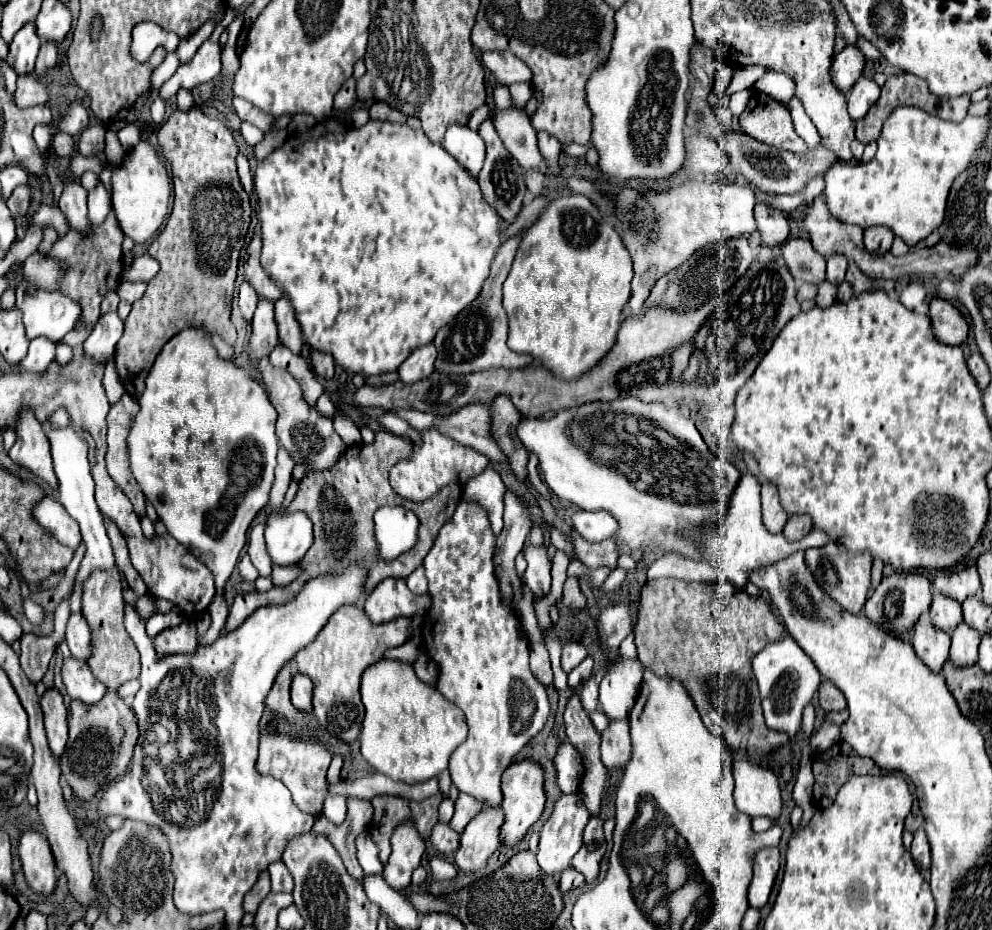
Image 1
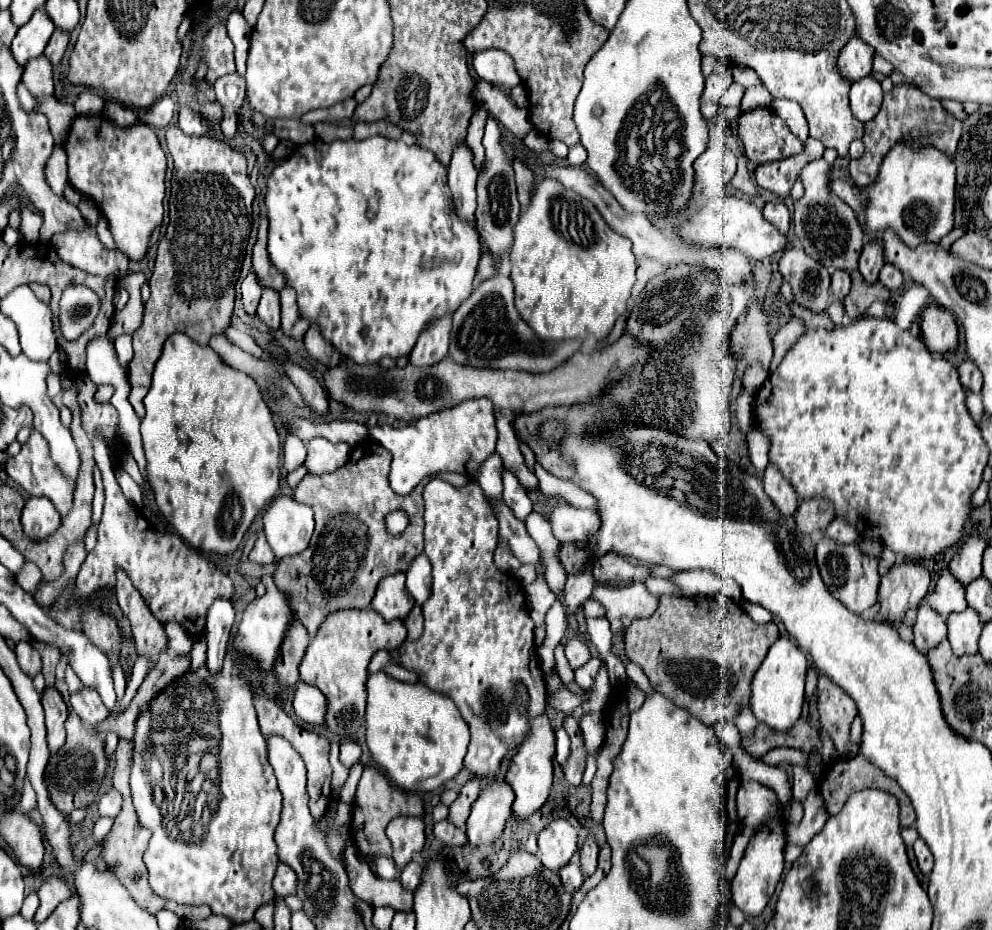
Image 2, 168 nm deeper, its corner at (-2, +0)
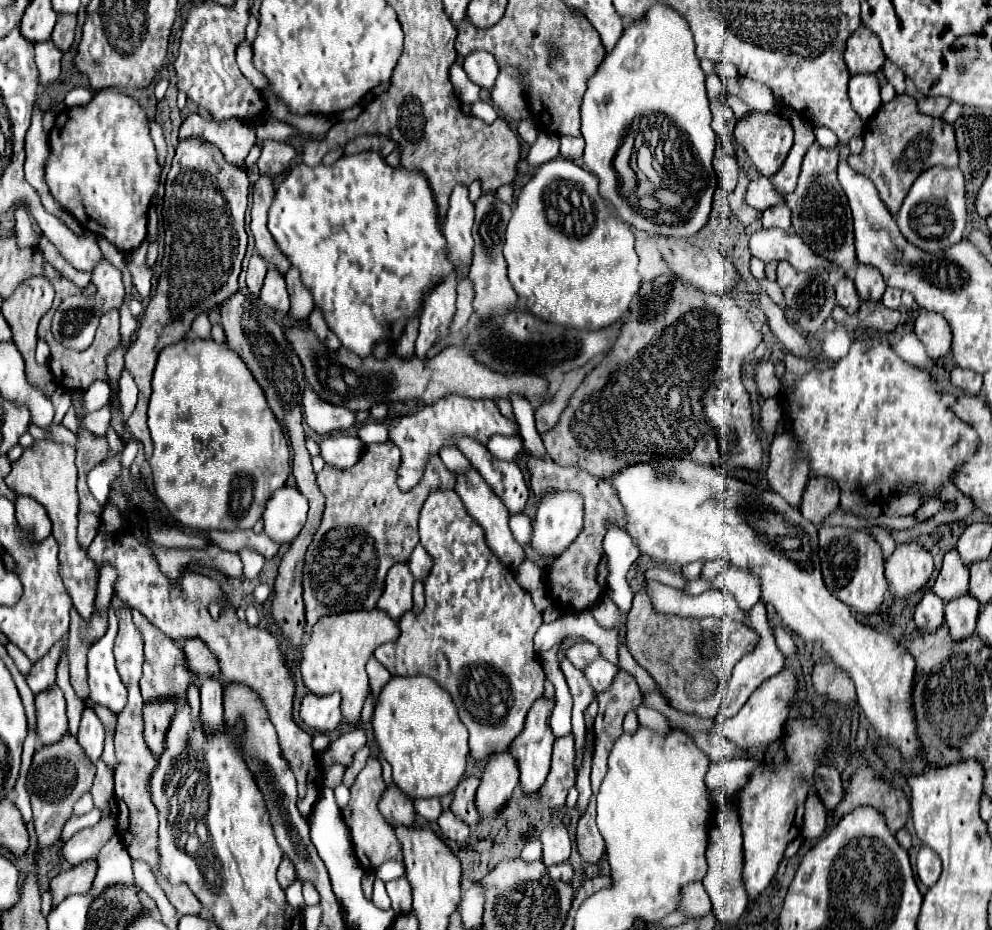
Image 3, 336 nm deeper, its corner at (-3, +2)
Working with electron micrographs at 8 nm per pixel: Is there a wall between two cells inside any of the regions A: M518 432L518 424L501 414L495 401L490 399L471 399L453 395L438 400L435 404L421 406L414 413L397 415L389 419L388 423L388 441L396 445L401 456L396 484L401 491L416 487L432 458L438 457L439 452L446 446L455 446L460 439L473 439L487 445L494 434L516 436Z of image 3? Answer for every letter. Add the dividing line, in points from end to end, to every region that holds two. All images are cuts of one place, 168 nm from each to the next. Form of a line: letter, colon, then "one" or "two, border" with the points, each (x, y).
A: one

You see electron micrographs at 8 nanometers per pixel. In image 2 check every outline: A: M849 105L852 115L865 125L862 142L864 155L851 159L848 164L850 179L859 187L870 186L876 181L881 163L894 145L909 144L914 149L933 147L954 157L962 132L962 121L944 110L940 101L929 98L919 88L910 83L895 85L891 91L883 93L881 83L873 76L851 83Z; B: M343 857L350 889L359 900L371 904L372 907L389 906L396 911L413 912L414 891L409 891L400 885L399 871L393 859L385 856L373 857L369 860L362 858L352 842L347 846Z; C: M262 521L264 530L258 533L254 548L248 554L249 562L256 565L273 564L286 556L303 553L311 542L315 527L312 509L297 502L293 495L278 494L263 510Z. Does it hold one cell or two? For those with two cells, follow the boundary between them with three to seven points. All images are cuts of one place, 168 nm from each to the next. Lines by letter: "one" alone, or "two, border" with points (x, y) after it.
A: two, border (883, 93), (877, 113), (864, 124)
B: two, border (368, 860), (369, 867), (378, 876), (385, 879), (397, 879)
C: two, border (263, 530), (267, 544), (276, 561)

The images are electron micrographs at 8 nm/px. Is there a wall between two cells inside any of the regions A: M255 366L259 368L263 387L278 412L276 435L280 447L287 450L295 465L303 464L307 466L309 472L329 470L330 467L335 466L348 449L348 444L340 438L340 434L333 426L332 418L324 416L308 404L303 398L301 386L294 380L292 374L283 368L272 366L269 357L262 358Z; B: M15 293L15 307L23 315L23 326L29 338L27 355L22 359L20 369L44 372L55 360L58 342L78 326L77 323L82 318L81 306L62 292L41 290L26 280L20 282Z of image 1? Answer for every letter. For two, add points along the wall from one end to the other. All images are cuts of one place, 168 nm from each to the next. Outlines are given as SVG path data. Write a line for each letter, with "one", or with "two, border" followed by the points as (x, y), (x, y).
A: one
B: two, border (29, 339), (37, 336), (47, 336), (57, 342)

